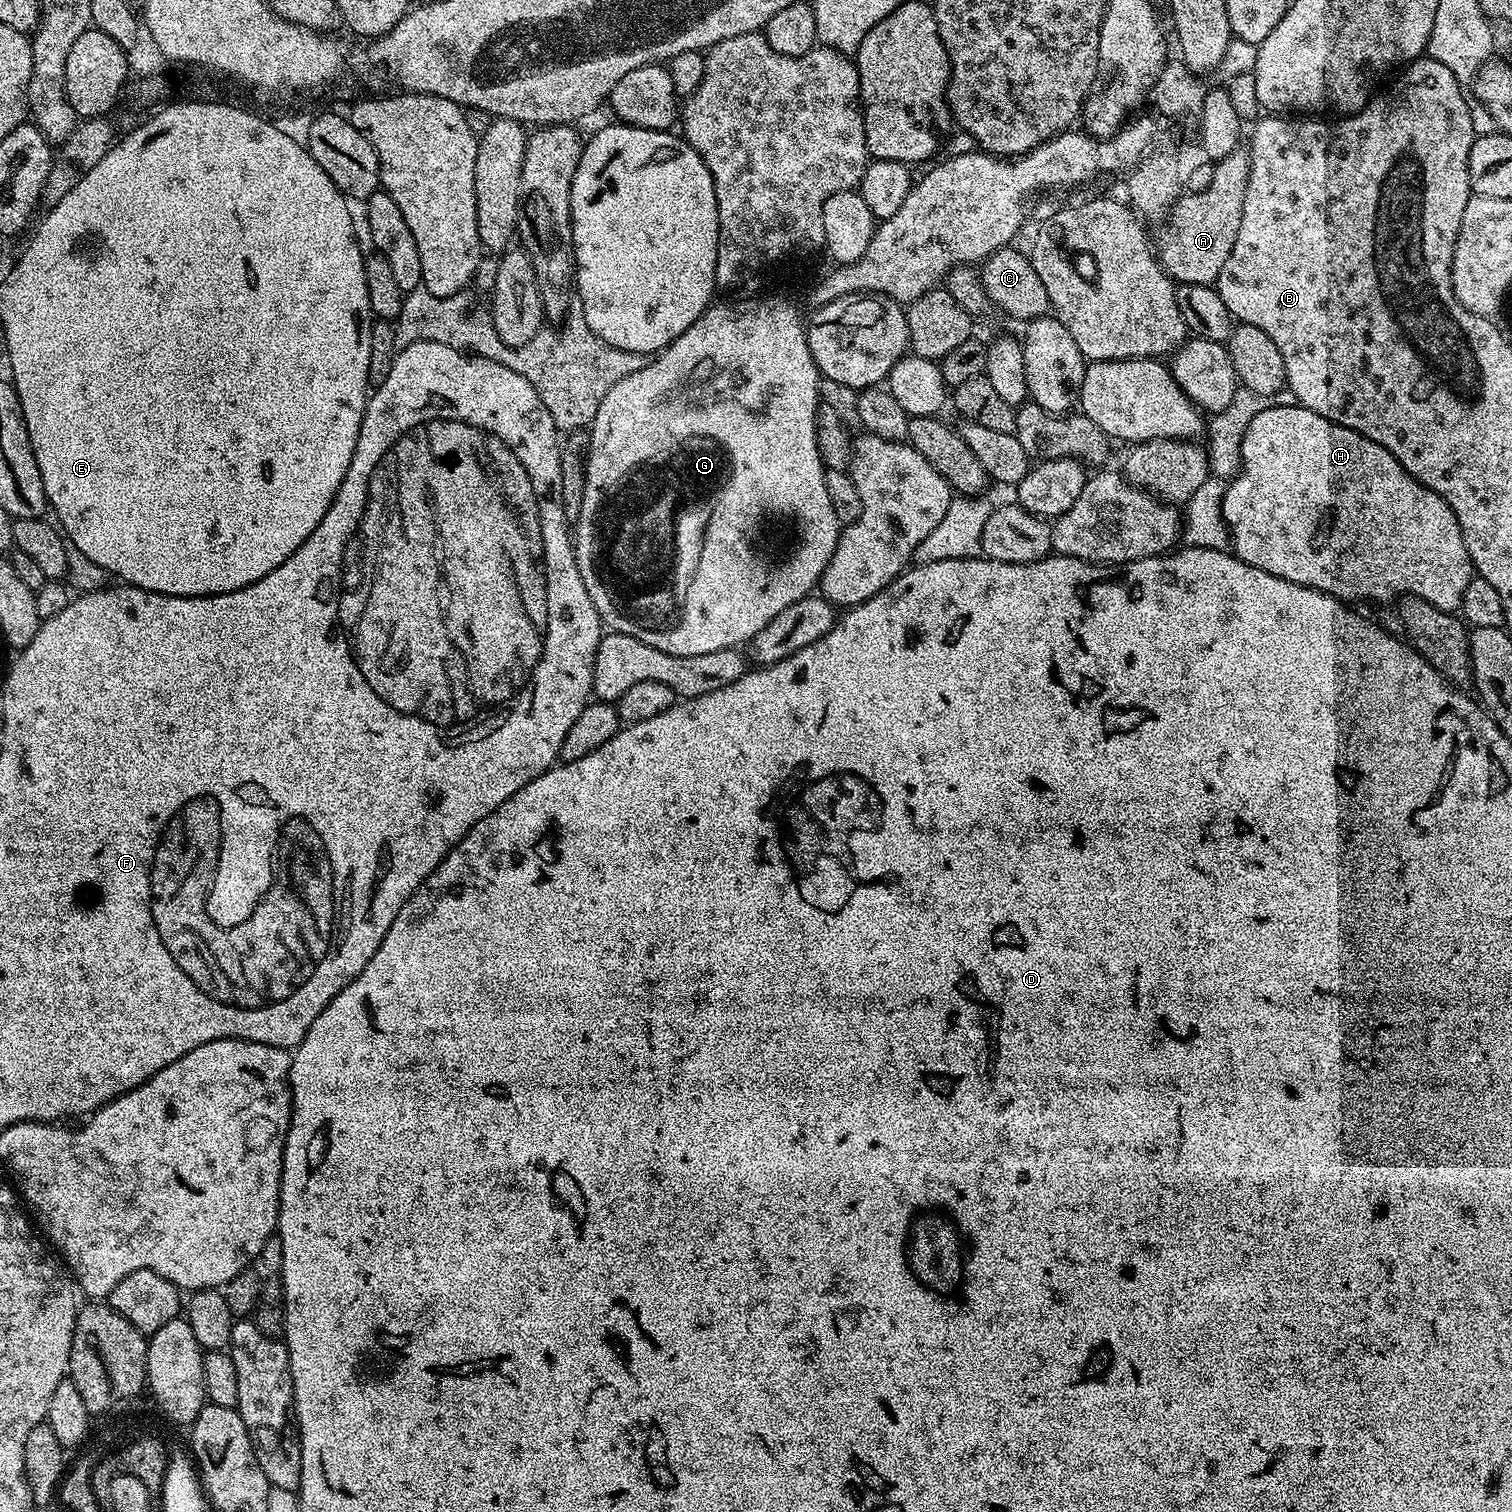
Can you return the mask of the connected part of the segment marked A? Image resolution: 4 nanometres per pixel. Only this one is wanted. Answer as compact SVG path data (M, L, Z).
M1237 146L1226 158L1215 161L1214 167L1216 173L1210 186L1201 192L1181 195L1166 217L1165 228L1154 236L1160 265L1176 284L1215 285L1226 258L1230 258L1230 250L1234 250L1238 226L1242 226L1242 206L1246 206L1246 182L1250 178L1247 147Z

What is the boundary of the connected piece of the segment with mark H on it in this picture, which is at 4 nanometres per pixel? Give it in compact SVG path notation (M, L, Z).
M1297 403L1290 405L1270 406L1266 410L1262 410L1260 414L1255 415L1254 420L1247 427L1245 437L1241 442L1241 466L1240 471L1227 481L1224 489L1224 497L1221 500L1221 514L1224 515L1225 525L1228 527L1228 532L1231 536L1230 548L1231 551L1241 560L1250 566L1258 566L1258 570L1266 570L1266 574L1274 574L1278 578L1282 578L1286 582L1294 582L1298 586L1306 586L1313 588L1319 592L1330 594L1334 598L1345 602L1356 602L1352 600L1392 600L1403 598L1407 595L1417 596L1426 602L1430 602L1434 606L1438 606L1438 610L1443 612L1455 613L1459 609L1462 602L1462 594L1466 594L1466 586L1470 586L1474 575L1472 559L1466 550L1466 542L1462 542L1462 530L1458 526L1458 518L1454 518L1454 510L1450 510L1450 506L1446 506L1446 502L1438 494L1434 494L1434 490L1430 490L1426 486L1422 486L1422 482L1418 482L1410 475L1404 467L1398 462L1398 458L1394 458L1394 454L1390 454L1390 450L1386 450L1382 446L1378 446L1378 442L1374 442L1370 438L1366 438L1362 434L1358 434L1354 430L1350 430L1346 426L1338 426L1330 418L1322 418L1322 414L1314 414L1314 410L1302 408Z

